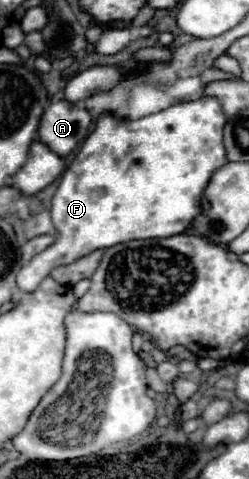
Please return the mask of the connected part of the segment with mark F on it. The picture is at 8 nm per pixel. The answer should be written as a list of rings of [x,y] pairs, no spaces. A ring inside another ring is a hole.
[[[199,98],[195,102],[181,102],[161,112],[149,114],[141,120],[127,122],[111,114],[103,114],[93,134],[61,176],[51,204],[51,218],[57,228],[53,246],[45,248],[17,274],[21,292],[33,292],[53,268],[75,262],[99,248],[109,248],[119,242],[139,238],[167,238],[181,234],[191,226],[191,220],[203,210],[203,190],[211,174],[227,162],[223,146],[225,114],[215,98]]]

